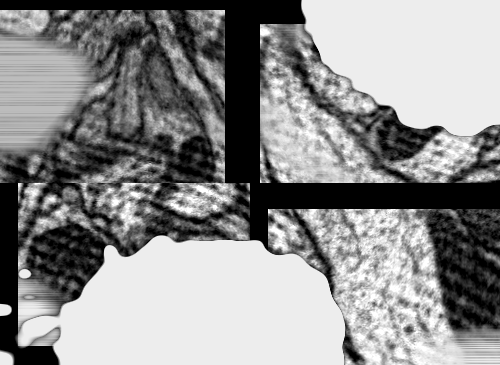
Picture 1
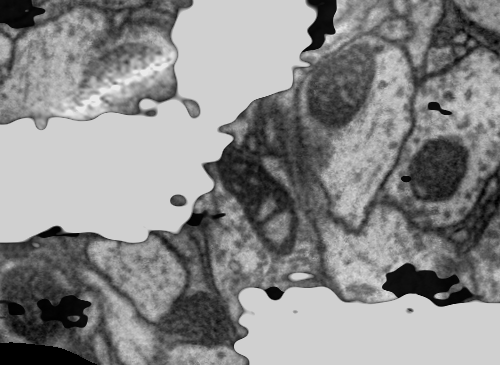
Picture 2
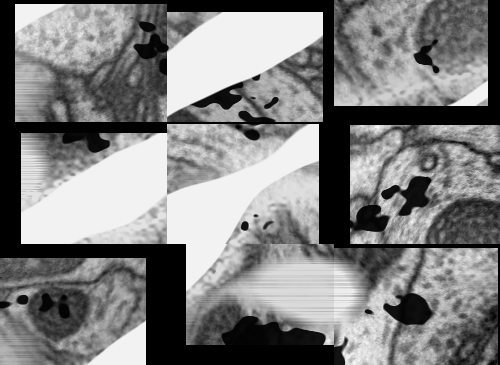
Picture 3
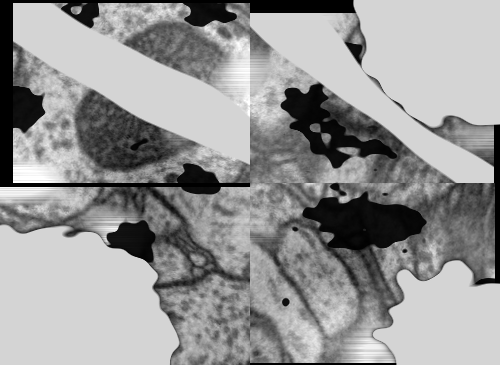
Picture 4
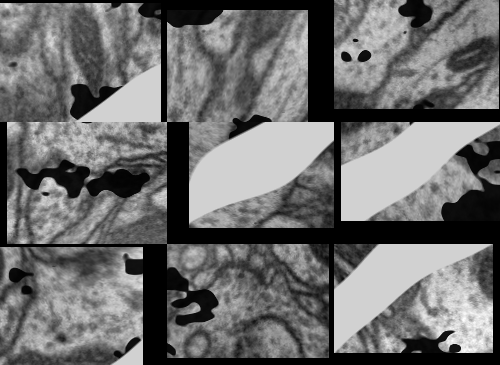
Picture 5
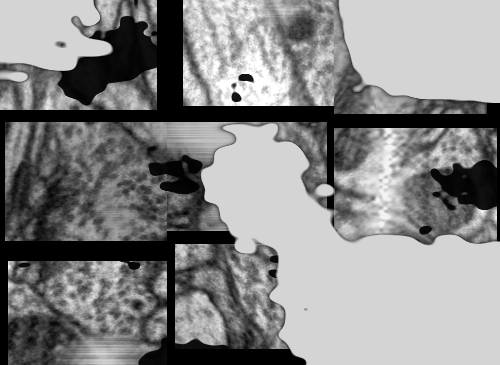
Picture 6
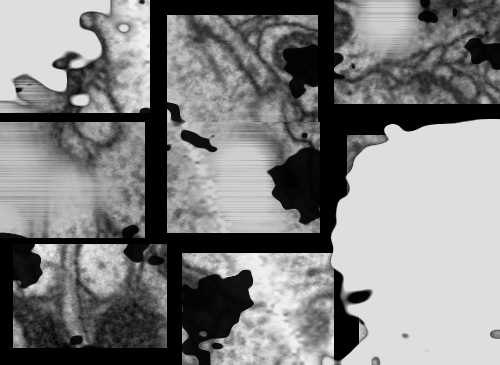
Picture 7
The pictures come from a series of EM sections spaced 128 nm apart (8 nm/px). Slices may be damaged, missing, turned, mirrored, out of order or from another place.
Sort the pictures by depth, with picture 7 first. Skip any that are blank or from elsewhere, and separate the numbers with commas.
7, 5, 3, 4, 2, 1, 6

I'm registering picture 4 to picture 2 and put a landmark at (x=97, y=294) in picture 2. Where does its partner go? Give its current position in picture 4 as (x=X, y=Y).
(x=287, y=312)

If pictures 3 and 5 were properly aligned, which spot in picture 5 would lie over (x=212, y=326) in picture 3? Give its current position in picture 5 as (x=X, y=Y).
(x=290, y=349)

